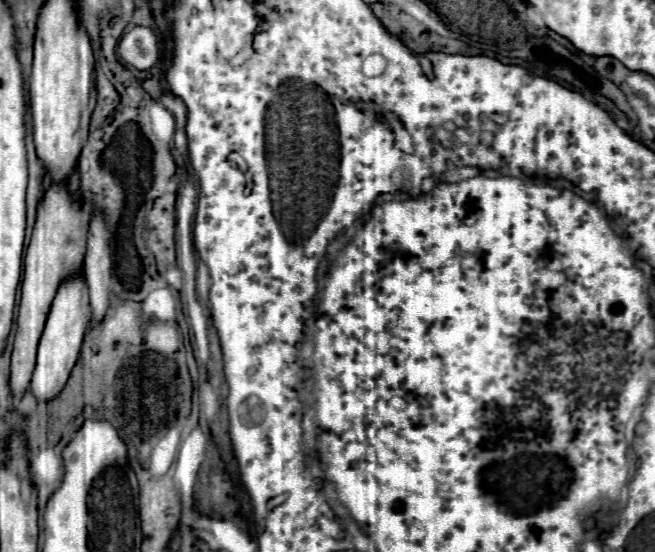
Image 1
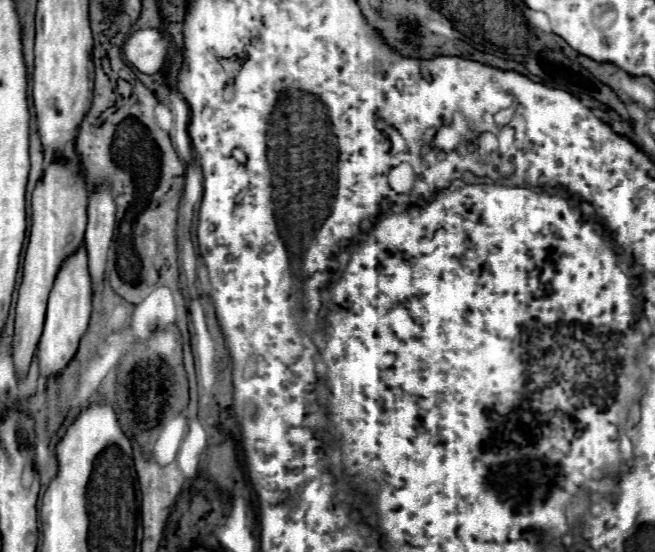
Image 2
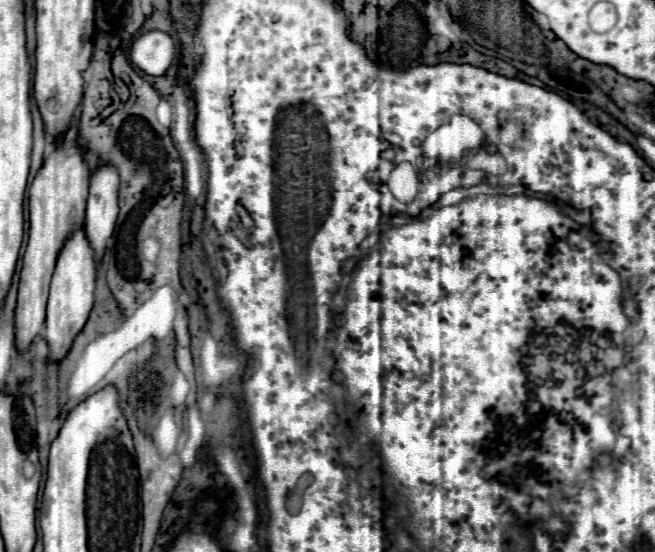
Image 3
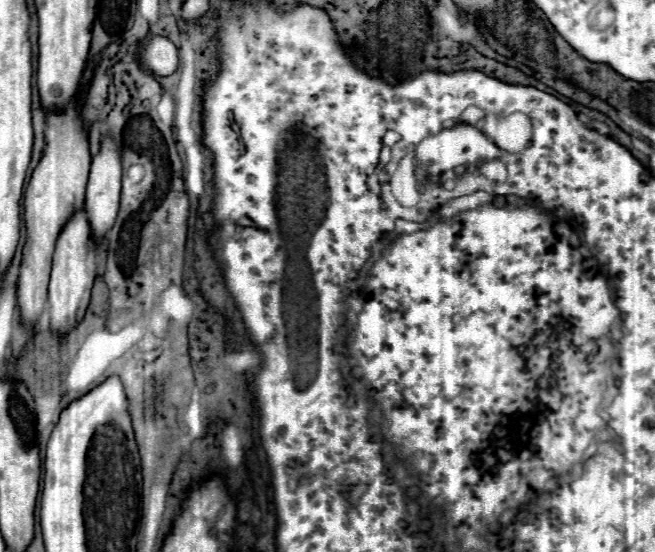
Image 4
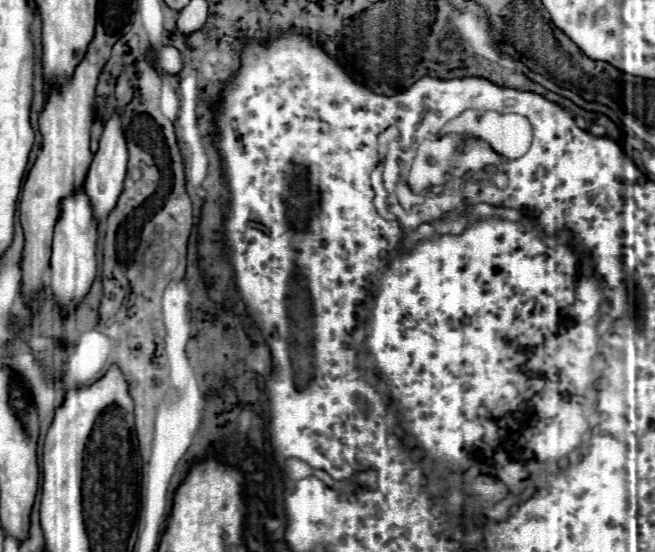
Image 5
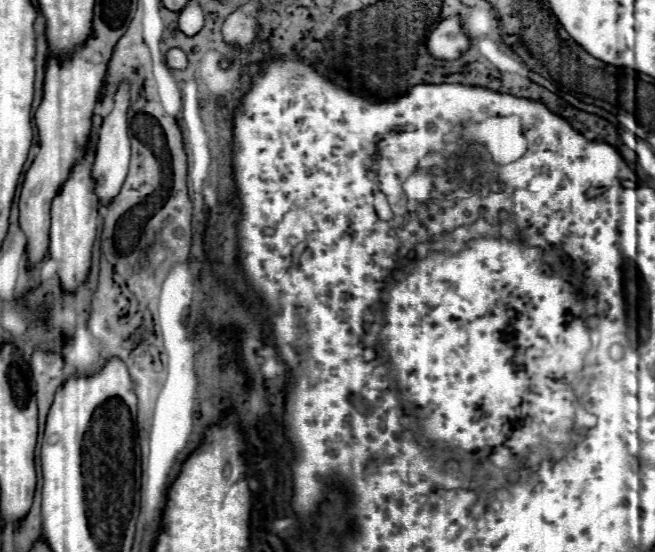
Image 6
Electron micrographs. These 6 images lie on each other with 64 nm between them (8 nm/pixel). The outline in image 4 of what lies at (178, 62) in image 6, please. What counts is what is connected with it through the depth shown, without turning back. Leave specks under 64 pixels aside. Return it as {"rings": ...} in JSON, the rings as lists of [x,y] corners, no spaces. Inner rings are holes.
{"rings":[[[147,36],[140,44],[138,62],[156,76],[168,76],[178,66],[178,49],[167,37]]]}

